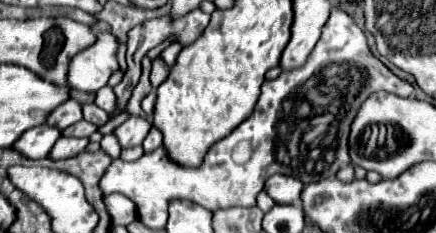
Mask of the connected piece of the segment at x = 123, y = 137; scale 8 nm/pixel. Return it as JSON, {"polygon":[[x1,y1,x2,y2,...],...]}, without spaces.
{"polygon":[[129,116,121,126,117,126,113,130,113,134,117,136,121,148,133,148,133,146,143,144,149,128,151,128,151,124,145,118]]}

